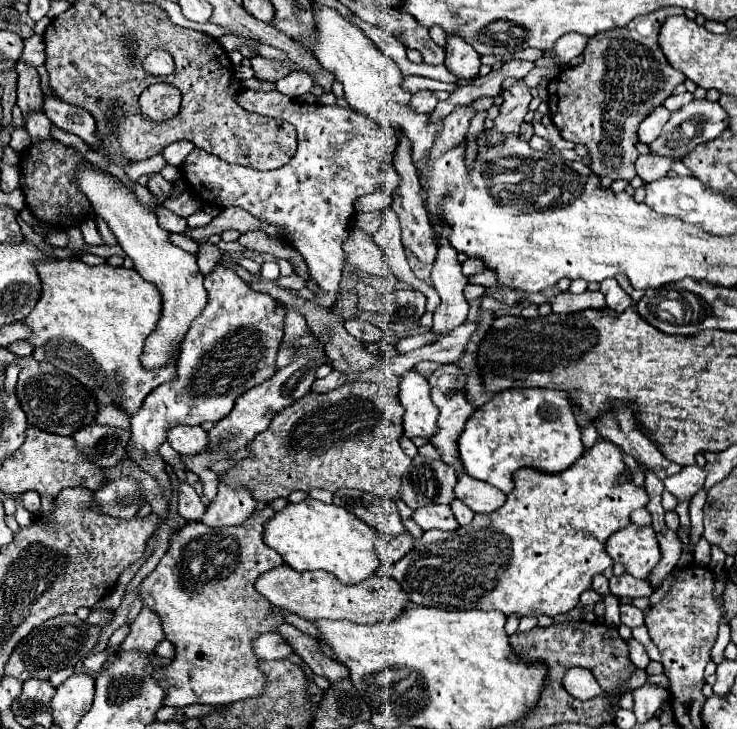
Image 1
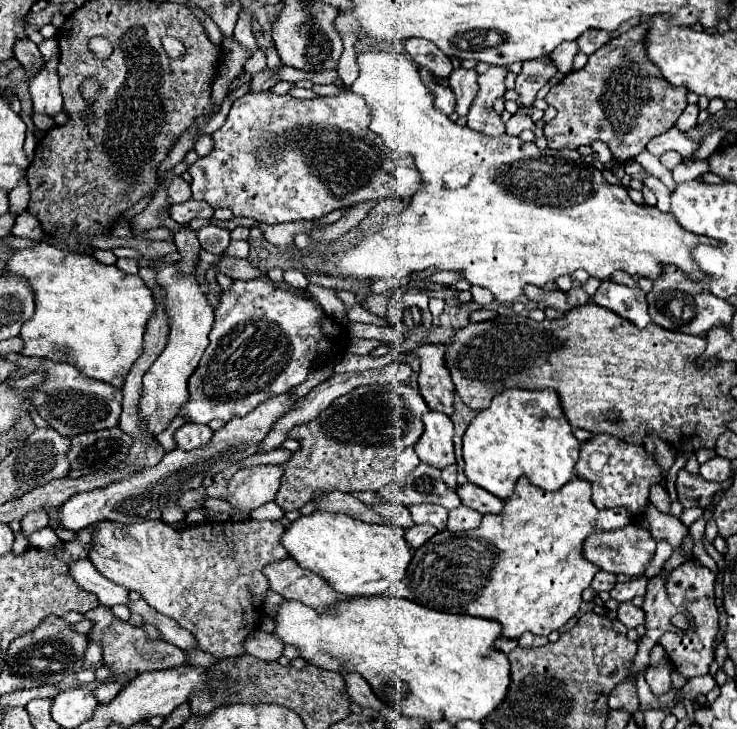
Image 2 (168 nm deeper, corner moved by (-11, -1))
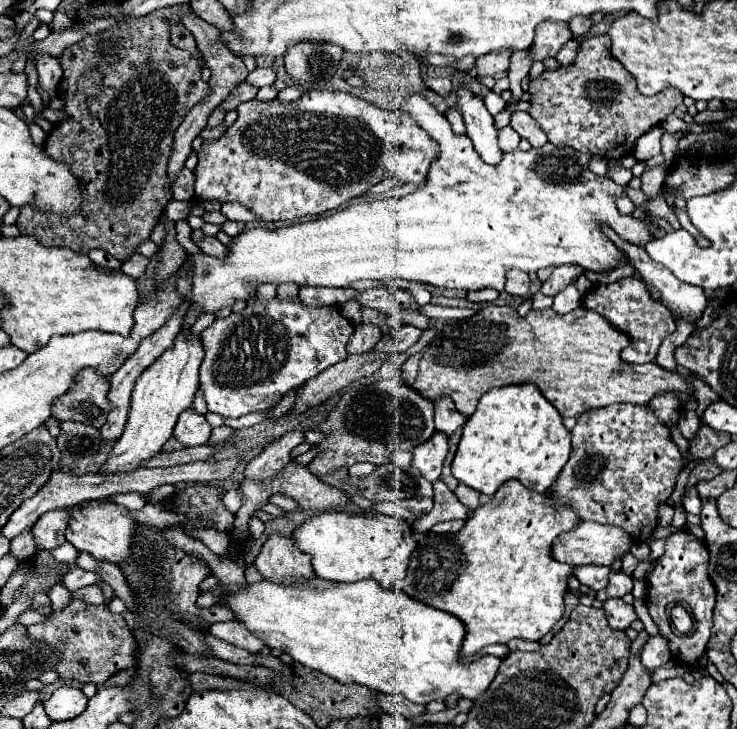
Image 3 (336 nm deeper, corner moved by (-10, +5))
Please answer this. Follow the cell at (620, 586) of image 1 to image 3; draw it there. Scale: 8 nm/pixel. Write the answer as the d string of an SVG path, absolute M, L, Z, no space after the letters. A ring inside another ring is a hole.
M623 571L611 573L609 575L609 585L597 593L599 601L605 601L607 597L623 597L627 593L631 593L633 589L633 579L629 575L625 575Z

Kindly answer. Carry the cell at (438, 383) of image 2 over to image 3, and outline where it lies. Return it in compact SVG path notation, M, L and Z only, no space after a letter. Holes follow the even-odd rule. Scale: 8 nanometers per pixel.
M443 399L443 401L435 401L435 431L445 433L447 439L465 425L465 417L461 413L457 413L455 405L451 399Z

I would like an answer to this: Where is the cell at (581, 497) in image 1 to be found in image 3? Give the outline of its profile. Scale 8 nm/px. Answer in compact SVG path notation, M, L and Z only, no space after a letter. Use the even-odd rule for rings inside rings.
M507 481L497 489L493 499L473 511L465 527L453 535L425 533L417 541L417 549L411 555L407 577L401 581L401 591L409 597L459 617L465 625L465 639L461 645L461 657L475 655L481 647L493 643L507 643L515 637L527 641L539 641L561 619L565 605L563 595L567 591L567 577L573 565L561 565L551 557L551 541L559 533L571 531L579 519L575 511L561 507L555 509L547 495L533 489L525 489L519 481Z

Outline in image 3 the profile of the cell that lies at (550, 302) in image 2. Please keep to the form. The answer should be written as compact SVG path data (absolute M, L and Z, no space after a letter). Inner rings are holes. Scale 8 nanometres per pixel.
M511 269L505 277L505 291L509 295L519 295L519 297L527 297L529 295L529 277L523 271Z

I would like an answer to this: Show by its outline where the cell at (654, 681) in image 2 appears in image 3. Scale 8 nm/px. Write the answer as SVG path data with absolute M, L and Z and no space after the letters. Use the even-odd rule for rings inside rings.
M655 635L655 637L649 637L643 651L641 651L641 663L655 671L657 667L665 665L667 661L671 659L671 653L669 653L669 645L667 645L667 639L663 635Z

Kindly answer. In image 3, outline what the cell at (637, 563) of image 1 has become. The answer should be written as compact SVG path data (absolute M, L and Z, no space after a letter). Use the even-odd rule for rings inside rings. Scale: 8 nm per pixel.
M583 521L567 533L561 533L551 545L551 557L567 565L611 565L617 557L629 553L631 539L611 525L601 525L593 521Z

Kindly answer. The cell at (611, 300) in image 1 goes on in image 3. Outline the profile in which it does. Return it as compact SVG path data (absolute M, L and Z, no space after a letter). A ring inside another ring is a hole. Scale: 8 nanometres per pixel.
M625 277L625 279L619 279L615 283L597 285L597 287L589 289L585 293L581 305L585 309L597 311L601 317L611 321L611 325L615 329L619 329L621 333L625 333L629 337L631 345L621 351L623 363L649 363L649 361L653 361L661 341L667 335L671 335L671 321L673 321L671 311L667 307L663 309L661 303L653 301L649 297L645 285L635 277Z

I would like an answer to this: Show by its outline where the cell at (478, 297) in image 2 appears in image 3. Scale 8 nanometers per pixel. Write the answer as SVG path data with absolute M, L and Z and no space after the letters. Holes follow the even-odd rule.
M481 289L481 291L469 291L467 293L467 299L471 303L491 303L499 297L499 291L495 289Z

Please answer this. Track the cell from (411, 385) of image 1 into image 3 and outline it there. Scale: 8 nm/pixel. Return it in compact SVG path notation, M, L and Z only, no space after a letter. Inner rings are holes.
M435 433L431 437L431 441L415 447L411 451L413 459L411 459L411 465L415 469L419 469L419 473L435 483L441 475L441 469L443 469L443 461L447 457L447 451L449 451L449 445L447 445L447 437L443 437L441 433Z

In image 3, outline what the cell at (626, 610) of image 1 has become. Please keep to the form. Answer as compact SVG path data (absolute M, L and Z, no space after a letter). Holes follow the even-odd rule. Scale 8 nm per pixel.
M607 599L603 603L603 611L609 621L609 627L619 629L619 631L625 631L637 619L633 605L625 603L623 599Z

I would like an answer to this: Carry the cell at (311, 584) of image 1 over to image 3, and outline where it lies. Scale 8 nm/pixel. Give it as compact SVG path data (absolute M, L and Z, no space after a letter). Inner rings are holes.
M271 533L263 543L259 555L255 557L257 571L271 581L293 581L293 579L313 579L311 557L303 553L293 537Z

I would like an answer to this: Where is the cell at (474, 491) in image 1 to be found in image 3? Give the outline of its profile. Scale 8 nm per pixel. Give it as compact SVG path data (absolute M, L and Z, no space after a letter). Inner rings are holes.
M463 483L457 485L457 489L455 489L455 497L457 497L463 505L467 505L469 509L477 509L479 505L483 505L483 503L489 501L489 497L485 497L483 493L479 493L479 491L475 491L475 489L463 485Z

